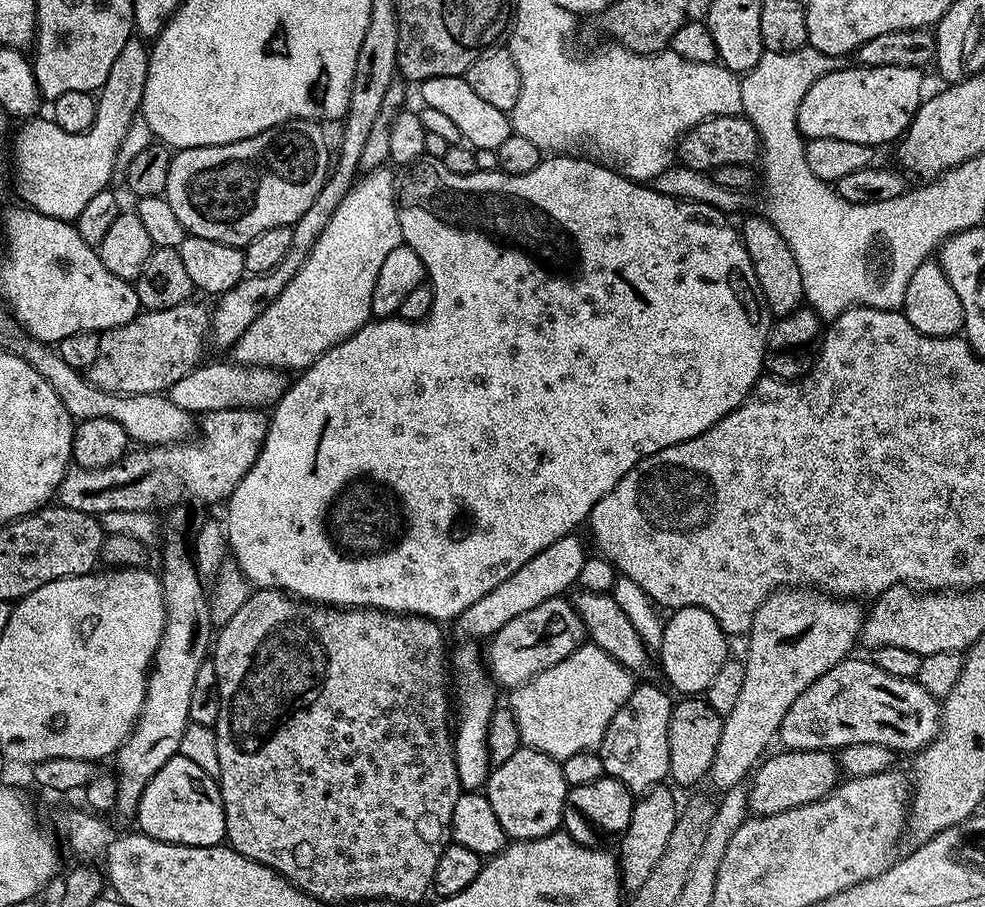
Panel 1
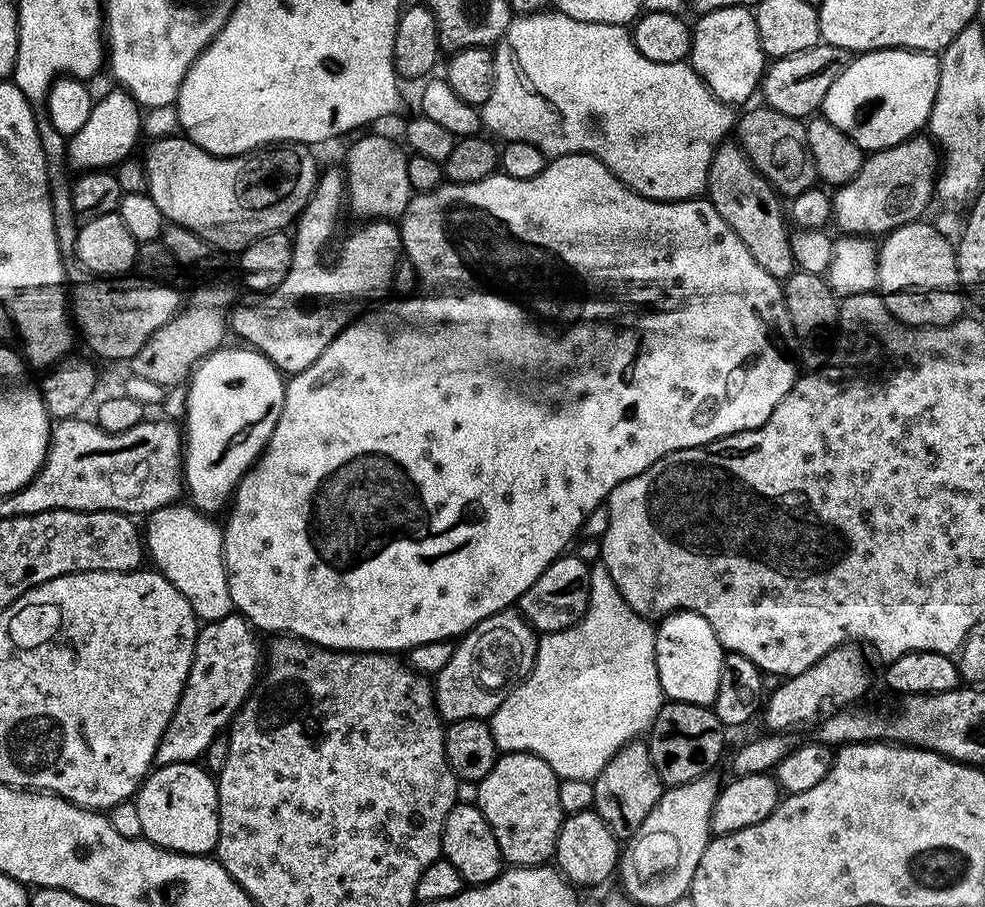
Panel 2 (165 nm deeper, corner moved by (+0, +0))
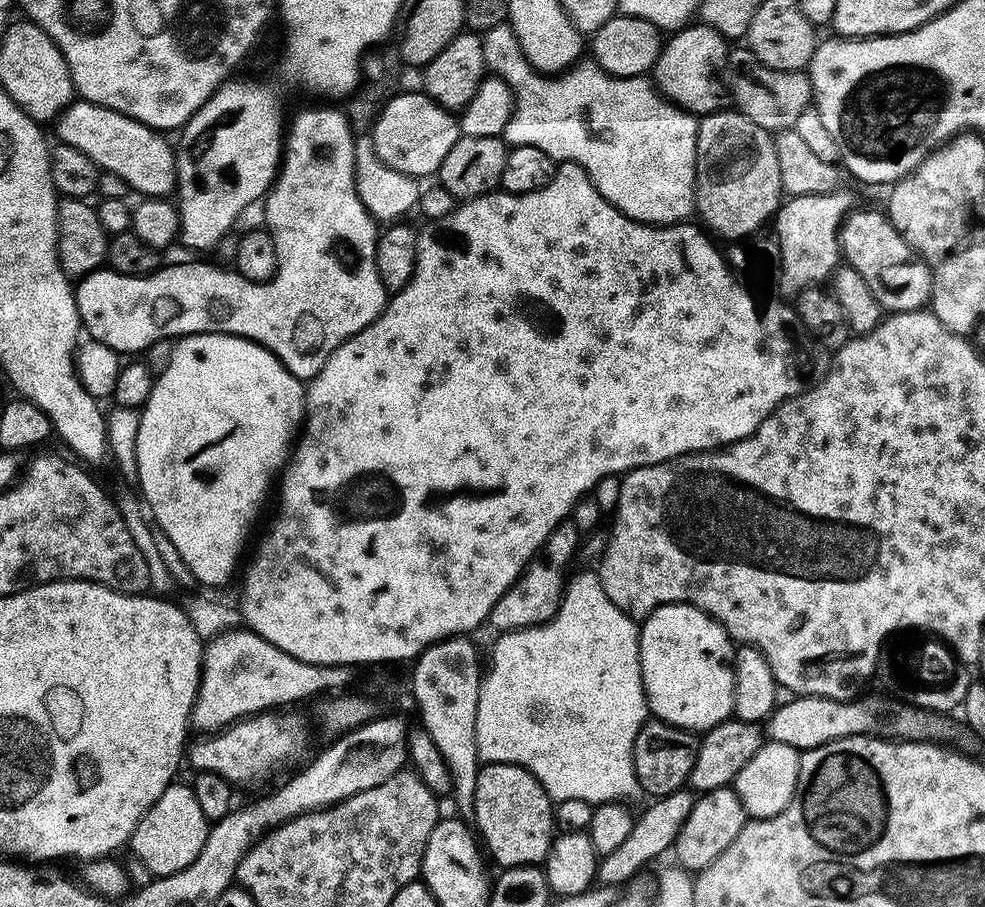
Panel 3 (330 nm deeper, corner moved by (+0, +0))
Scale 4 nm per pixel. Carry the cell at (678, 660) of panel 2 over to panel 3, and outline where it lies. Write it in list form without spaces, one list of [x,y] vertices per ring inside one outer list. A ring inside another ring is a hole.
[[[663,604],[644,617],[639,629],[640,677],[644,683],[644,696],[648,699],[648,711],[655,719],[703,734],[733,715],[734,644],[723,624],[692,604]]]

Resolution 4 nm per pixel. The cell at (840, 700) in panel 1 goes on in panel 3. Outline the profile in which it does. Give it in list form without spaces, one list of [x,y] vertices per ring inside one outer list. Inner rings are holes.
[[[691,791],[672,792],[669,796],[661,796],[651,801],[652,805],[644,813],[635,817],[630,834],[626,834],[626,842],[618,846],[618,850],[610,850],[599,861],[596,880],[604,884],[624,884],[643,864],[651,862],[655,856],[671,849],[676,843],[676,836],[682,830],[682,822],[690,818],[690,810],[696,805],[696,796]]]

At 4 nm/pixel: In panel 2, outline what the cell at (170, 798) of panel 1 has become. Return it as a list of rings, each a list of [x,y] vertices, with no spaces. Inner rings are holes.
[[[199,763],[172,764],[153,767],[144,777],[144,783],[134,797],[139,821],[142,822],[142,837],[154,846],[166,849],[167,852],[181,852],[187,856],[206,856],[216,851],[220,837],[220,807],[218,790],[213,773]]]

